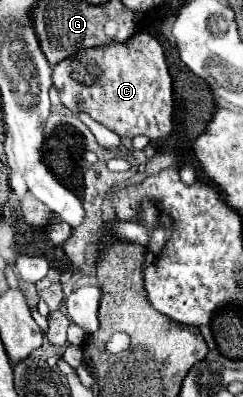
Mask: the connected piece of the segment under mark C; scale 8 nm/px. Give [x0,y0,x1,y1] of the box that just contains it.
[53,32,173,140]

